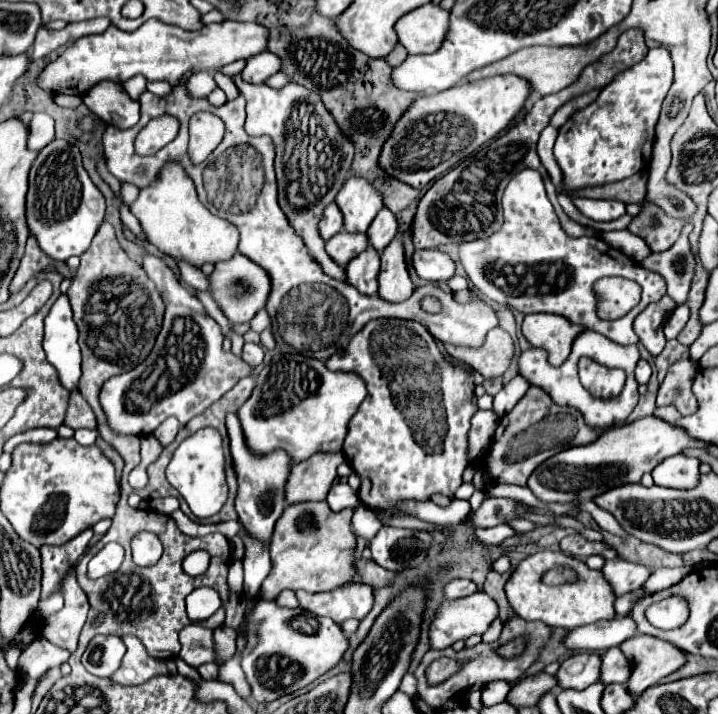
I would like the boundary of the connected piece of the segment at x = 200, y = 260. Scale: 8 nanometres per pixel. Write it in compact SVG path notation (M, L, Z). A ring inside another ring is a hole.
M166 162L156 180L148 187L140 188L130 210L138 218L142 232L152 246L166 256L192 264L194 268L202 268L206 262L216 264L230 260L238 250L238 228L228 220L210 214L202 206L192 178L178 162Z

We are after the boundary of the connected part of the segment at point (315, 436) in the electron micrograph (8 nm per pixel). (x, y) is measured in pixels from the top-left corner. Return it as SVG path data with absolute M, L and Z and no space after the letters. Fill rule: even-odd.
M276 354L260 374L250 398L238 408L238 420L246 446L258 454L278 448L288 452L294 464L308 460L316 452L340 452L346 438L348 420L366 398L366 384L350 372L330 372L324 362L302 354Z

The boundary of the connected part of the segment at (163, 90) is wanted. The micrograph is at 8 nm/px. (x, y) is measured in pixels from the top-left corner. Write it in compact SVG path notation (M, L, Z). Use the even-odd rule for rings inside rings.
M150 82L148 84L148 90L160 98L166 98L172 94L172 86L168 82Z

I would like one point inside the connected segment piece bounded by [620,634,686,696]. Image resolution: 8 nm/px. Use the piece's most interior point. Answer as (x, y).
(651, 659)

